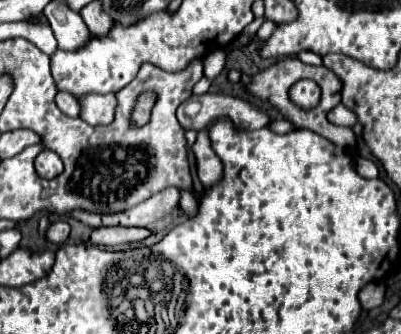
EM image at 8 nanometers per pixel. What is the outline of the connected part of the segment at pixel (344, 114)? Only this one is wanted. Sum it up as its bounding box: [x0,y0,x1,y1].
[329,105,357,127]

